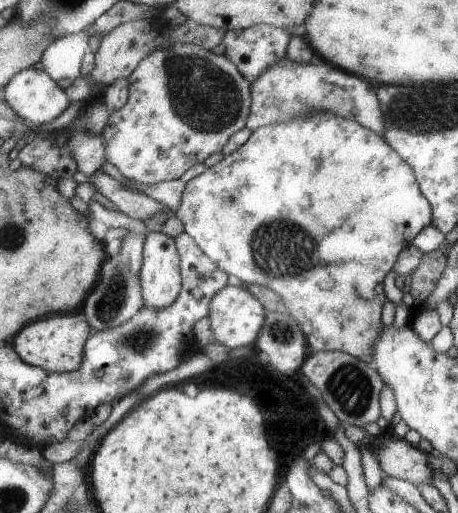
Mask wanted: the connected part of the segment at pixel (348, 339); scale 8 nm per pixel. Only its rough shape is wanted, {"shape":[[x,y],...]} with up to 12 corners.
{"shape":[[332,114],[256,129],[175,214],[312,352],[374,360],[433,224],[409,162]]}

